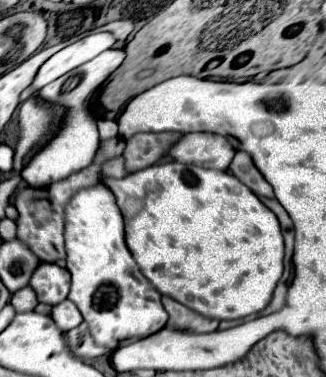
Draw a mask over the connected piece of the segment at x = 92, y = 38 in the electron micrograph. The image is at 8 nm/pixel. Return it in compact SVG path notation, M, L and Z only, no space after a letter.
M95 32L89 34L69 46L65 46L63 50L59 50L57 54L53 54L37 72L35 80L33 80L33 88L41 90L45 84L57 80L59 76L67 74L69 70L89 62L91 58L95 58L97 54L101 54L103 50L109 50L115 44L113 34L109 32Z

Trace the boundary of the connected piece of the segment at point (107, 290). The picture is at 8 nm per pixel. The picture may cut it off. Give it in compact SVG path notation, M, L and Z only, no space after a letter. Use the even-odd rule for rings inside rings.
M103 186L81 188L65 206L65 266L71 274L69 300L79 308L99 346L117 350L123 340L147 338L167 324L161 294L139 272L123 232L115 194Z

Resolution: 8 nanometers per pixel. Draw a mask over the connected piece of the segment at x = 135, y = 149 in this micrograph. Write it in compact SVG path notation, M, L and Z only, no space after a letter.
M181 132L135 134L131 140L127 140L127 146L123 152L125 170L133 174L157 164L181 138L183 138Z

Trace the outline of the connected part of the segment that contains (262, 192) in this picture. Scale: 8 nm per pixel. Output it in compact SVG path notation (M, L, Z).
M237 152L231 166L229 166L231 174L237 176L245 186L249 186L257 196L265 196L271 198L273 196L273 188L267 184L267 180L261 176L261 172L255 168L253 160L249 158L247 152Z

